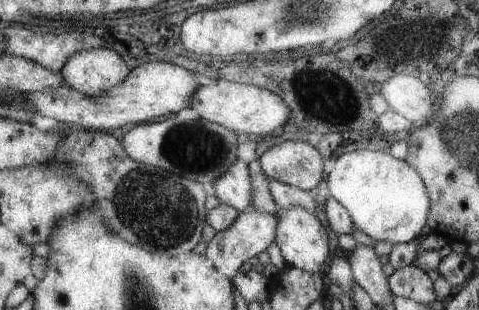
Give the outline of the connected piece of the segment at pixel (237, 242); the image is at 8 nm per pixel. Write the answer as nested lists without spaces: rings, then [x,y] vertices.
[[[248,205],[244,212],[237,213],[234,222],[226,230],[216,232],[212,239],[206,243],[204,256],[219,273],[222,273],[224,278],[231,280],[245,260],[266,250],[273,242],[276,222],[278,220],[276,220],[275,214],[258,212],[252,205]]]

